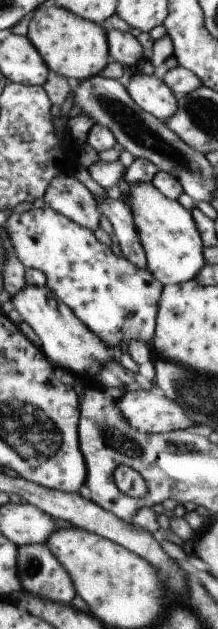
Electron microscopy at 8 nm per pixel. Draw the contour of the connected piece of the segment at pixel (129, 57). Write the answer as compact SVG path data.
M112 30L108 34L111 60L120 63L123 67L136 66L144 60L144 48L136 36L130 32Z

